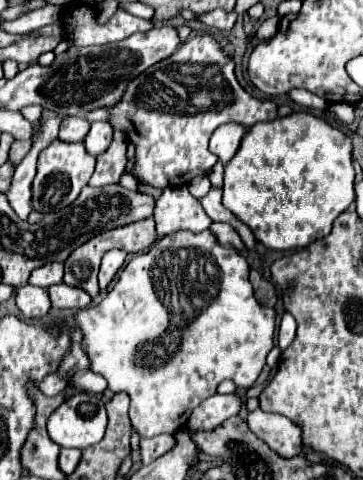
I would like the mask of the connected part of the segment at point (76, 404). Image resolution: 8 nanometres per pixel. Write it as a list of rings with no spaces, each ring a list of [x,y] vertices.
[[[76,392],[48,418],[48,434],[62,448],[86,448],[104,438],[108,424],[104,402],[98,394]]]

